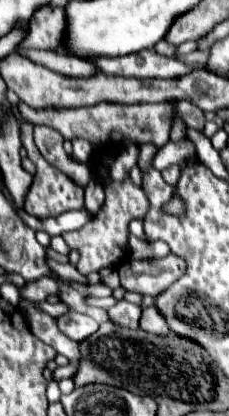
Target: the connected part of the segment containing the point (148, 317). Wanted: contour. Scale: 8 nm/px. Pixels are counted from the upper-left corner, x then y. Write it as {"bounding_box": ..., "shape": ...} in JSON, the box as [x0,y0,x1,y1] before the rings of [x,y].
{"bounding_box":[140,307,168,335],"shape":[[[148,307],[148,309],[142,313],[140,327],[142,327],[144,331],[154,333],[154,335],[166,335],[166,331],[168,331],[166,321],[164,321],[164,317],[158,313],[156,307]]]}

